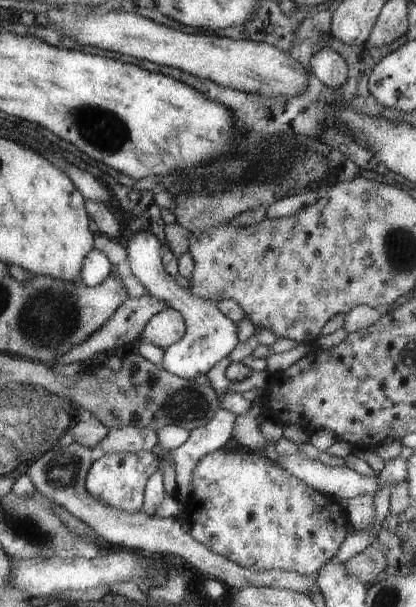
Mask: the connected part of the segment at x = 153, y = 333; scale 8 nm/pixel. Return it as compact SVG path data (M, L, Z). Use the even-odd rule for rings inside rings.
M167 307L150 318L141 331L140 340L151 342L165 350L169 345L176 343L183 332L183 314Z

